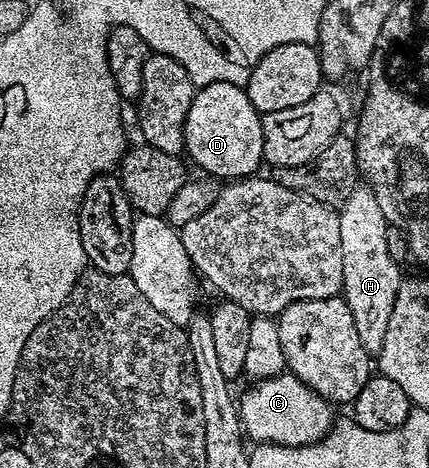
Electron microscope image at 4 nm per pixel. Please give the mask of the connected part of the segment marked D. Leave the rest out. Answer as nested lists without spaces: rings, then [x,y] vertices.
[[[211,83],[199,88],[186,117],[184,151],[206,174],[217,175],[220,181],[239,181],[255,176],[264,163],[262,115],[250,101],[247,90],[233,83]]]

